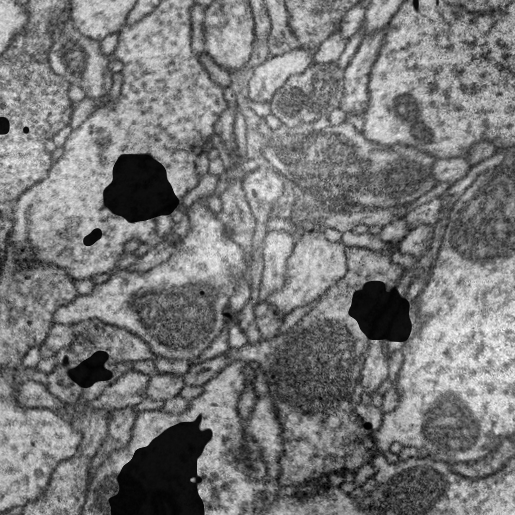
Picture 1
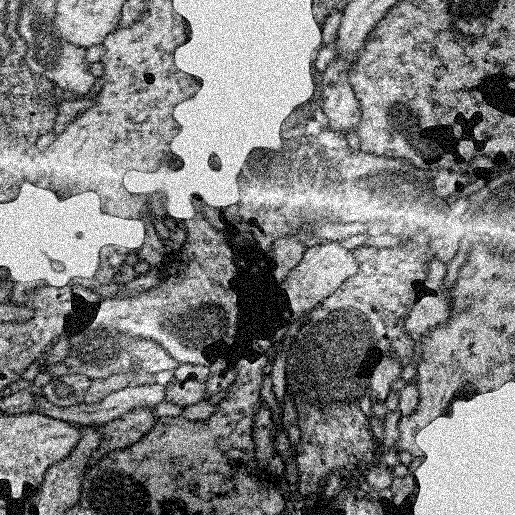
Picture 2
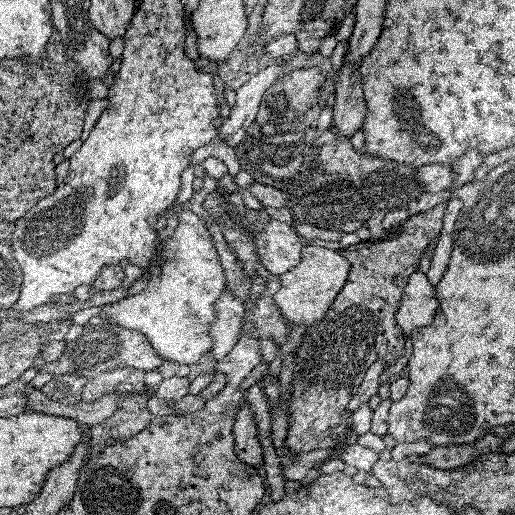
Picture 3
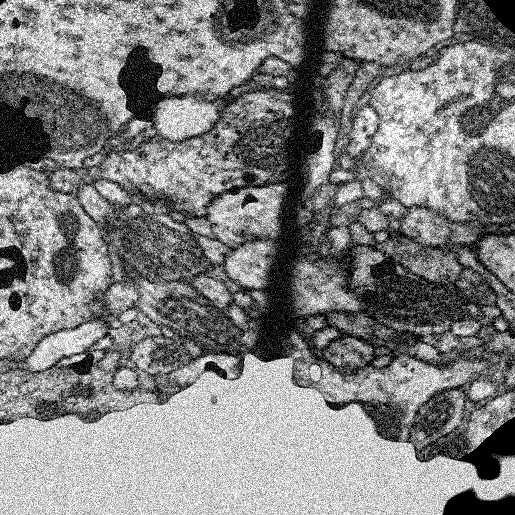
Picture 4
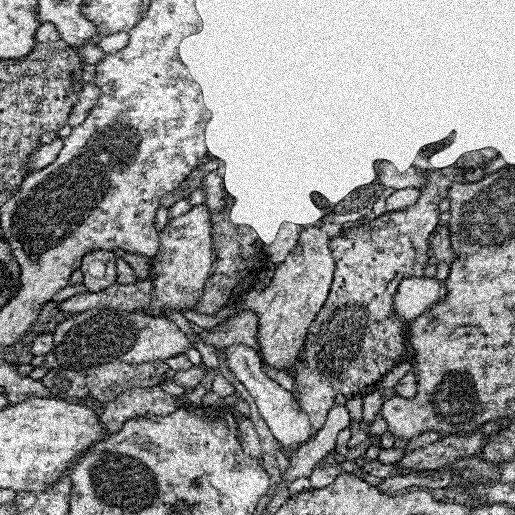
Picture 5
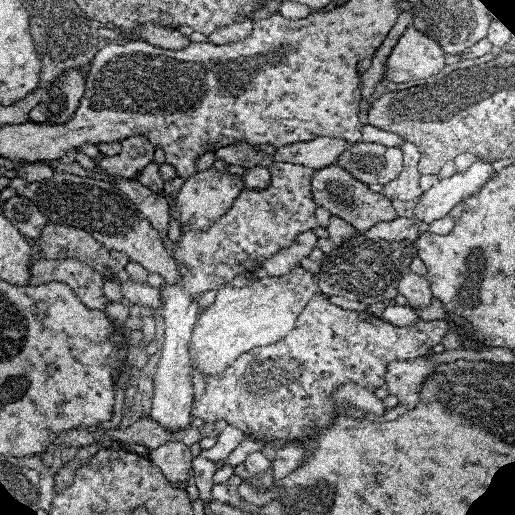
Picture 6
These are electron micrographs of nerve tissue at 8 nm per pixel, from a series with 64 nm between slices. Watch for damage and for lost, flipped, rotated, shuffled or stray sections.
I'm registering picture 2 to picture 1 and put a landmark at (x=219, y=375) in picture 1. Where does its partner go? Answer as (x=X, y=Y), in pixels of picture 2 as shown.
(x=238, y=381)

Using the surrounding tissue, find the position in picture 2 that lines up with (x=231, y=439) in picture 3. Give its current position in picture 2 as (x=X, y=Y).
(x=248, y=444)

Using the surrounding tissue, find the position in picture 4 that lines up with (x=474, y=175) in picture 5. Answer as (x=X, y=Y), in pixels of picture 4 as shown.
(x=46, y=165)

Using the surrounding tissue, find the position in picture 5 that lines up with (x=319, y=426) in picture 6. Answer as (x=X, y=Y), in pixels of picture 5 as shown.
(x=412, y=336)

